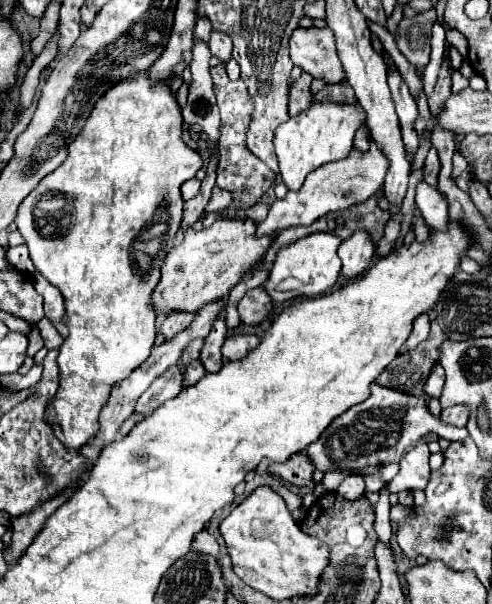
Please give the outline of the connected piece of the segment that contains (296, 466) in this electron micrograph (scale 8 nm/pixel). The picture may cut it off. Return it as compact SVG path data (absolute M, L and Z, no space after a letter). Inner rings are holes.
M297 453L293 455L293 459L289 459L289 463L271 463L267 467L267 473L273 477L281 477L289 483L293 483L295 487L307 487L313 483L313 463L307 457L307 453Z

